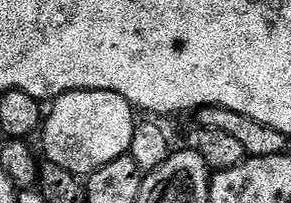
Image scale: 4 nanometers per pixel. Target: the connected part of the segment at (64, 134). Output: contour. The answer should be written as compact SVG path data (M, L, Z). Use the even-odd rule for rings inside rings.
M76 90L52 99L50 106L53 107L50 110L48 107L39 131L44 161L57 164L76 176L88 176L103 168L103 164L111 164L111 160L119 160L128 155L135 125L135 107L123 96L102 90Z

